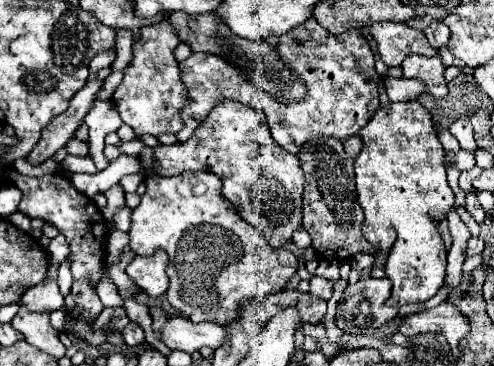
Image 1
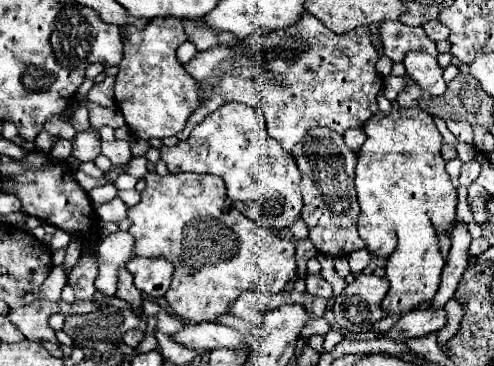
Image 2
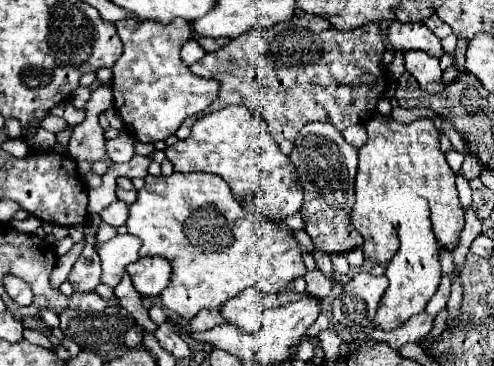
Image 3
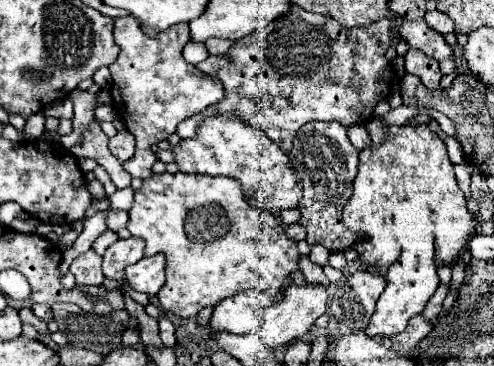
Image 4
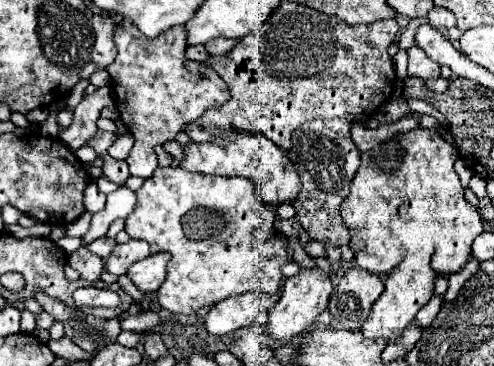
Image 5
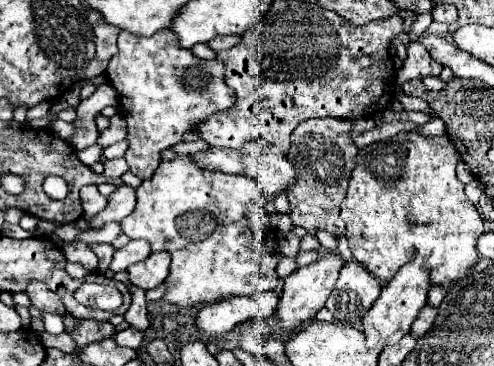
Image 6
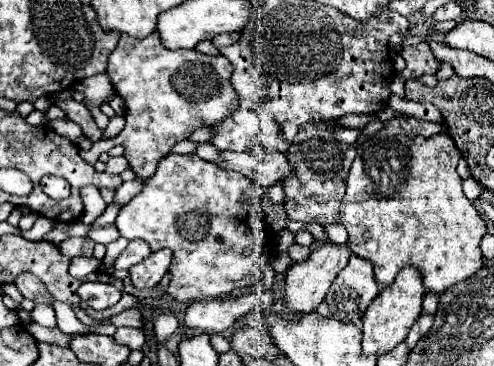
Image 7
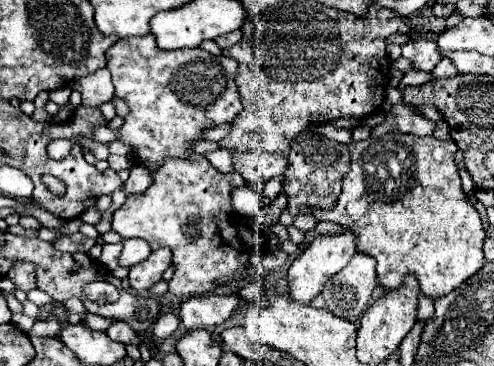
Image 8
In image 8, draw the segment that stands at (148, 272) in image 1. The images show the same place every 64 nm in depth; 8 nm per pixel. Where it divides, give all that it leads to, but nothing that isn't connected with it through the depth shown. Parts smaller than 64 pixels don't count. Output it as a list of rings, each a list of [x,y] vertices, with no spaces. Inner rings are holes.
[[[160,248],[154,250],[146,260],[130,268],[130,286],[134,290],[148,290],[152,288],[164,274],[164,270],[172,264],[172,250],[170,248]]]

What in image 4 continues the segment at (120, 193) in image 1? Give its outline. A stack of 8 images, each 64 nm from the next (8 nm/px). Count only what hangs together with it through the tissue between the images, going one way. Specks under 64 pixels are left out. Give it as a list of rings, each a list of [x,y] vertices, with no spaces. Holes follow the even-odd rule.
[[[108,210],[108,214],[106,214],[108,228],[118,232],[120,228],[126,226],[126,222],[128,222],[128,212],[126,210]]]

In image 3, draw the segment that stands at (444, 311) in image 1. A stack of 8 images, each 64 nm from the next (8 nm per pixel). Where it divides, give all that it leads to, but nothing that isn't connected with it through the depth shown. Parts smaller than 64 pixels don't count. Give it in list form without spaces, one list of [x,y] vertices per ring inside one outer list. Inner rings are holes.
[[[420,312],[416,316],[410,316],[404,324],[400,324],[400,328],[394,328],[392,332],[384,332],[384,330],[374,330],[372,336],[378,336],[380,342],[386,342],[390,348],[400,348],[408,342],[418,342],[422,340],[422,336],[426,336],[434,326],[434,316],[430,316],[428,312]]]

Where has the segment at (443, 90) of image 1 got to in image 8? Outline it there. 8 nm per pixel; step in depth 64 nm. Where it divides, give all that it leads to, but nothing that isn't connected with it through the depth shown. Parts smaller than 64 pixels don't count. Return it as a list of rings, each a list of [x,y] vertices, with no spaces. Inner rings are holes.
[[[412,38],[408,44],[404,44],[402,56],[412,62],[412,70],[424,70],[424,72],[432,72],[434,66],[442,60],[436,42],[424,38]]]

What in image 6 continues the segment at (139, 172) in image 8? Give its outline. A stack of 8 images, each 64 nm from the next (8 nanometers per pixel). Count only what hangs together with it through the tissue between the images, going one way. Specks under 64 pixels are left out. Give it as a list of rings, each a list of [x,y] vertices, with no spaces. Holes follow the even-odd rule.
[[[118,186],[108,198],[108,206],[92,218],[92,230],[100,230],[108,222],[120,222],[136,206],[136,192],[130,186]]]

